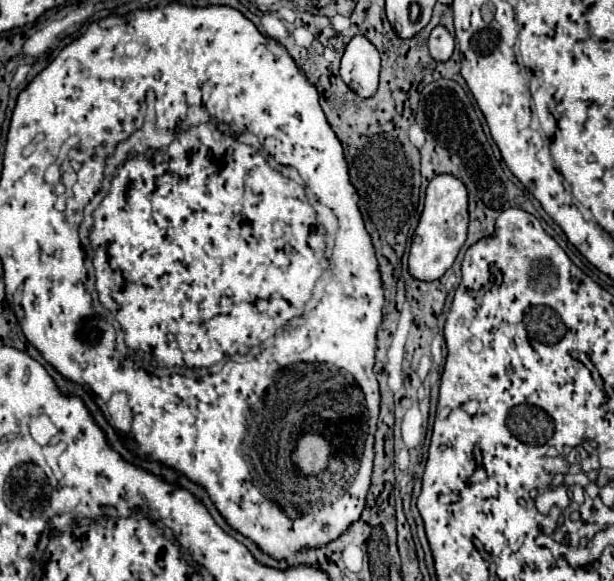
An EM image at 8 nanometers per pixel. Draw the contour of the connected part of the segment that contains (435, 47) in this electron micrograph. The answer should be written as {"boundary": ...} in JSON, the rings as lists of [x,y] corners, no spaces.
{"boundary":[[[437,25],[429,35],[431,57],[435,61],[447,61],[451,57],[451,53],[453,53],[453,47],[455,47],[455,41],[453,41],[451,33],[443,25]]]}

